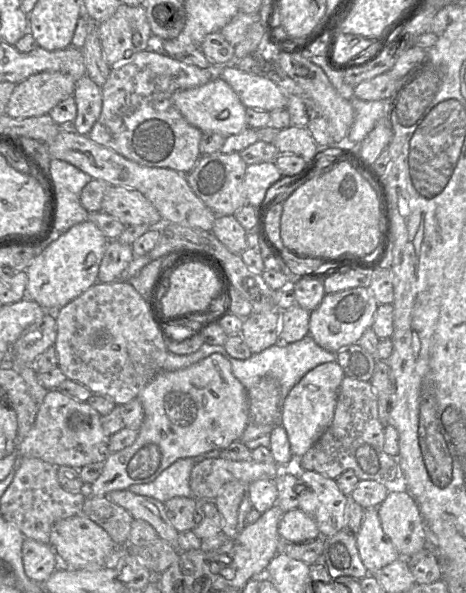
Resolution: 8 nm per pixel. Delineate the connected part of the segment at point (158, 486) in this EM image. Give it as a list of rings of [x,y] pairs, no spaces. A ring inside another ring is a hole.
[[[212,450],[195,457],[180,458],[162,471],[154,481],[133,484],[128,489],[134,494],[149,496],[163,503],[174,497],[192,497],[192,468],[205,459],[220,457],[220,451]]]

